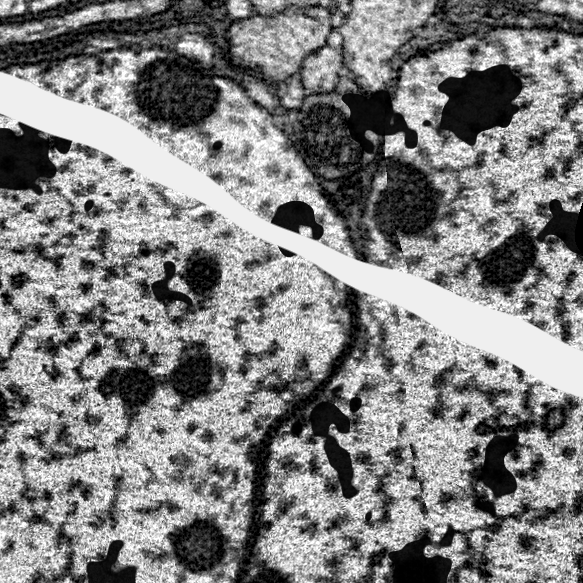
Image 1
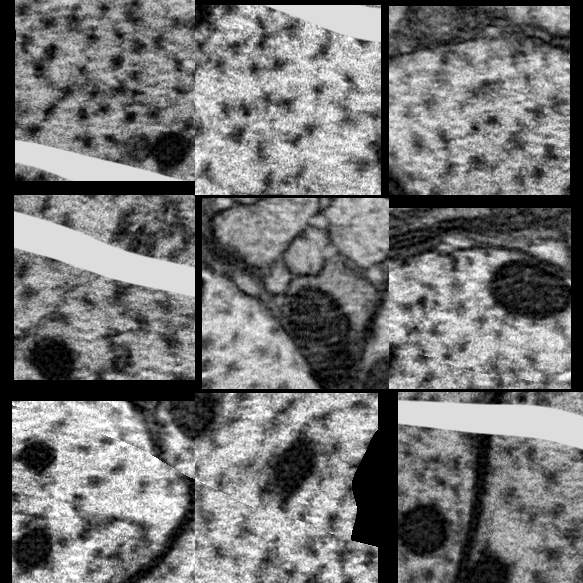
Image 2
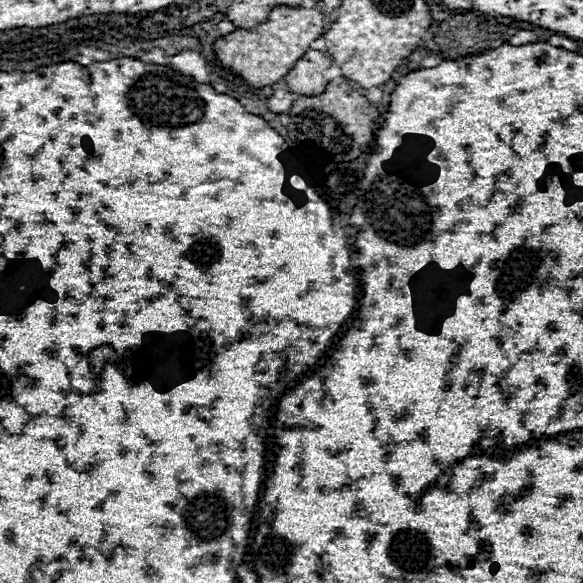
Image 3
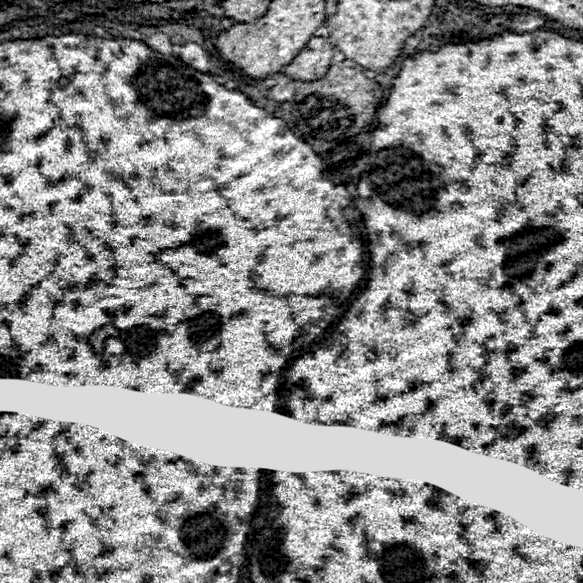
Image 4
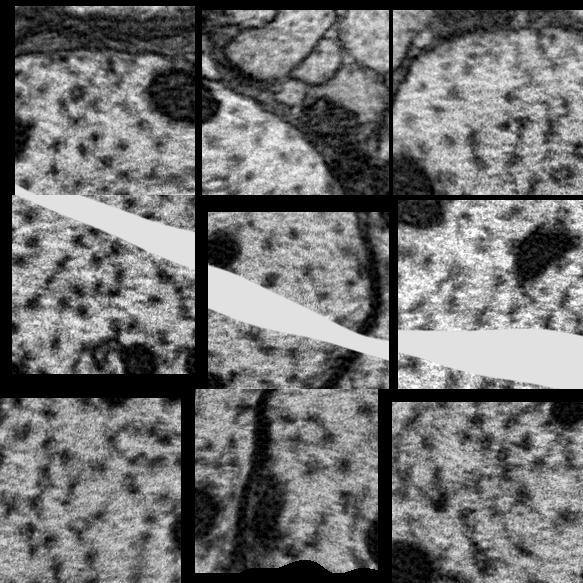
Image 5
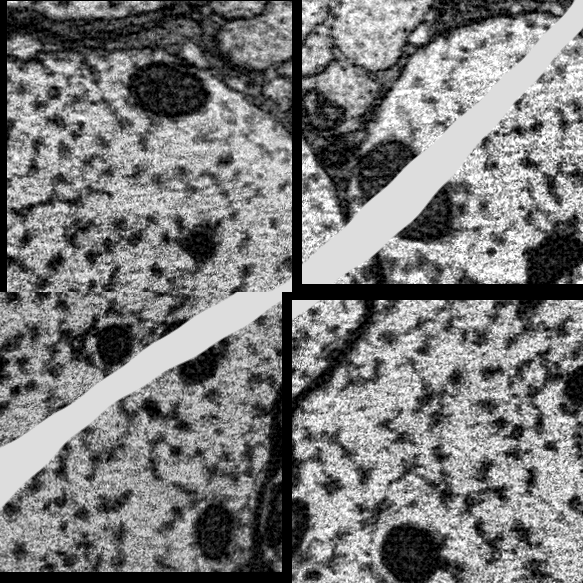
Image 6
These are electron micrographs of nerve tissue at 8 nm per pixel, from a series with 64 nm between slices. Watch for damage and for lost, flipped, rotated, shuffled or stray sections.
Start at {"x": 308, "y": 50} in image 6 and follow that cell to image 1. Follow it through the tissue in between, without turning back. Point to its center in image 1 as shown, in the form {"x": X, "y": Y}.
{"x": 321, "y": 74}

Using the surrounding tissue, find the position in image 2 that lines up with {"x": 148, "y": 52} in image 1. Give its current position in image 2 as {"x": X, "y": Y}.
{"x": 500, "y": 253}

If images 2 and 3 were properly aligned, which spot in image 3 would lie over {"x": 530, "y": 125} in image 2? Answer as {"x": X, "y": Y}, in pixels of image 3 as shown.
{"x": 555, "y": 136}

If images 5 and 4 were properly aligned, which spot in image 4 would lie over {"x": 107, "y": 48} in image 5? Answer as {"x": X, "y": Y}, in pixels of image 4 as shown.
{"x": 94, "y": 34}

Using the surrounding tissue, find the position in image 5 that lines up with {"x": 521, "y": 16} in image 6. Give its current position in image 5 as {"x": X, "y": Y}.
{"x": 527, "y": 24}

